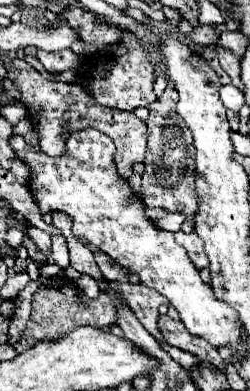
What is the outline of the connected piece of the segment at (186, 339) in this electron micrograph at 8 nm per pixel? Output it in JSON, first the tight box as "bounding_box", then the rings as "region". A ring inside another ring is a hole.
{"bounding_box":[158,316,224,372],"region":[[[160,316],[158,320],[158,328],[164,336],[164,340],[180,350],[192,352],[194,356],[198,356],[202,362],[212,362],[218,370],[224,372],[224,364],[222,358],[218,354],[218,350],[214,346],[208,346],[208,342],[204,342],[204,338],[196,338],[194,334],[188,334],[188,330],[184,330],[184,324],[178,320],[172,320],[170,316]]]}

